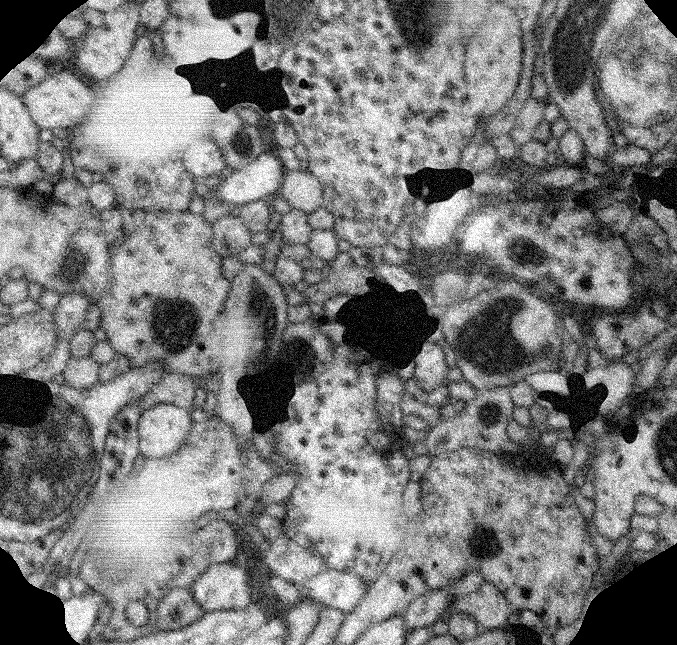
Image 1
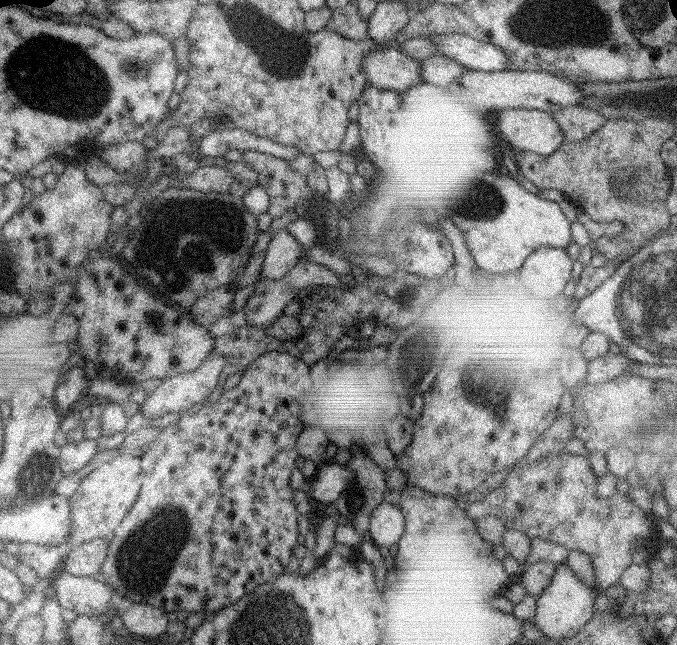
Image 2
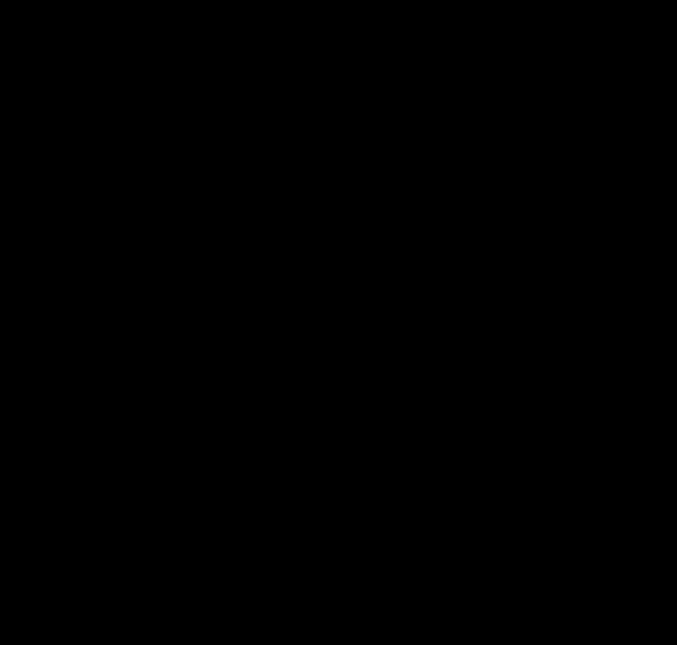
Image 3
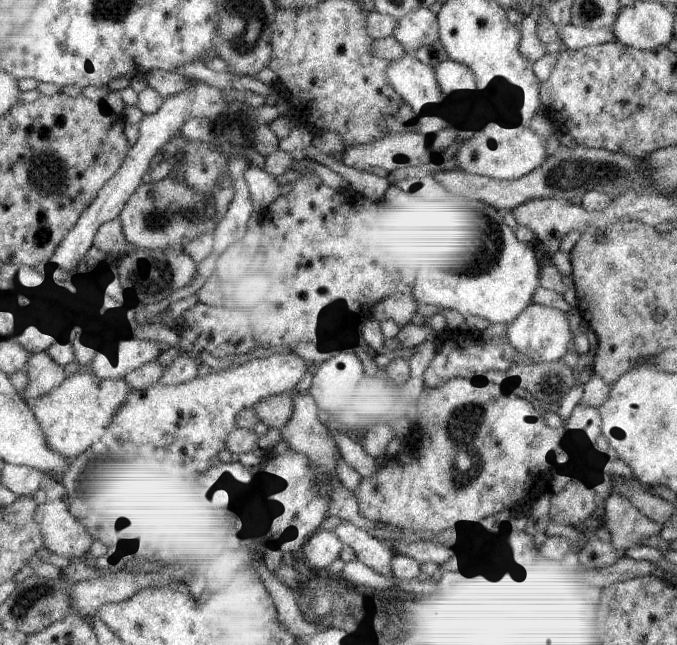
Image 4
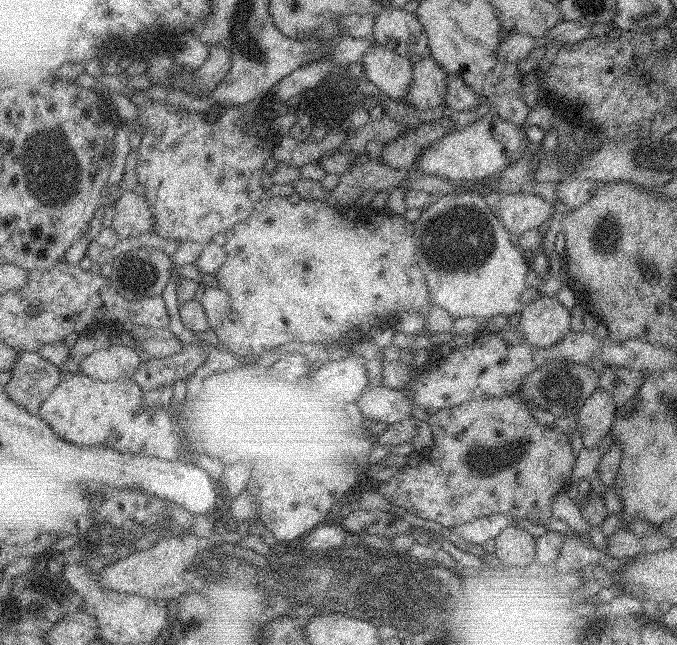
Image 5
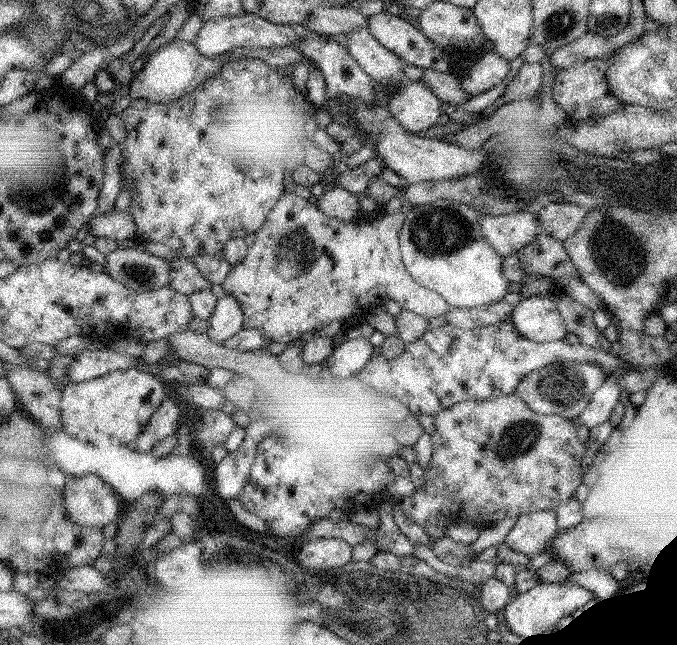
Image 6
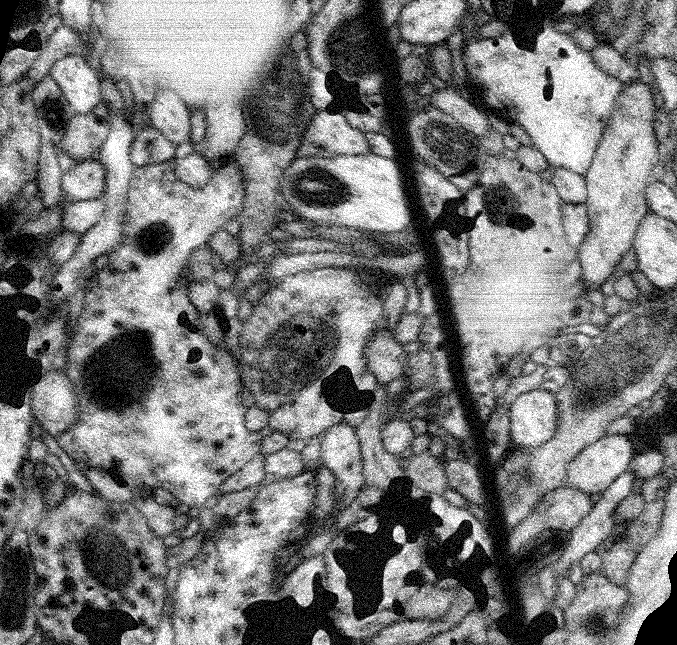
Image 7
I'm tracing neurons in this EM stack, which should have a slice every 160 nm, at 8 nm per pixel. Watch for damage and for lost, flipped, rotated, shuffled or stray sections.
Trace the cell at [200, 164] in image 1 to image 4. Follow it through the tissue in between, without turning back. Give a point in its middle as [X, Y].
[322, 549]

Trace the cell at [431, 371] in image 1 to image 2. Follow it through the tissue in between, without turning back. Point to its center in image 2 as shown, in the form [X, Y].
[284, 254]

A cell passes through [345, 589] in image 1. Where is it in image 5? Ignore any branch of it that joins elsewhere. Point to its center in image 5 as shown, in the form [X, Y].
[393, 75]

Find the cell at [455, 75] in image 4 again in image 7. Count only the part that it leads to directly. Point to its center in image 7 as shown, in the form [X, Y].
[194, 171]

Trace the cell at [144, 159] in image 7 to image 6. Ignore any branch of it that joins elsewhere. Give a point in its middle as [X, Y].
[448, 88]

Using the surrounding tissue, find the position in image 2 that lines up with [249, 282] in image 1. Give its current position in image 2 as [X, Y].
[406, 388]

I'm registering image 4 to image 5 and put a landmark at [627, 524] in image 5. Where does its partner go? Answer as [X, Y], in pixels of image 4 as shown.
[640, 502]

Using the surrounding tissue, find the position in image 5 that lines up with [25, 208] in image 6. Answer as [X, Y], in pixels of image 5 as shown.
[36, 201]

